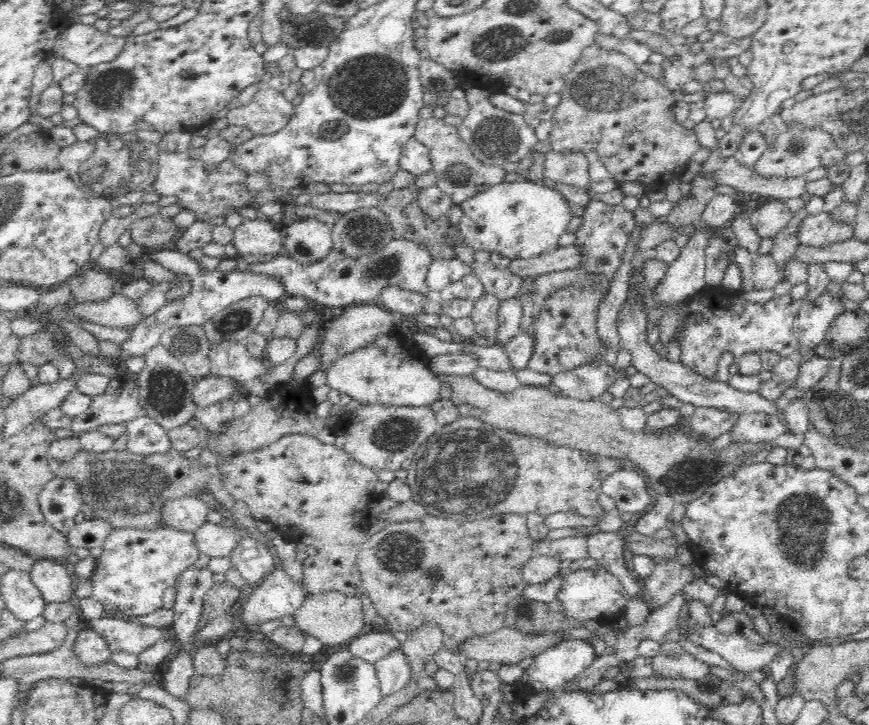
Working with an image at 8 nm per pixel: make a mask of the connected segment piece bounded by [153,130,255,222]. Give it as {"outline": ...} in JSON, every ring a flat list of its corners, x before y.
{"outline":[[171,130,163,133,158,142,158,158,155,172,154,190,160,196,176,196,178,204,184,209,194,212,195,220,208,221,218,215,228,216,230,212,239,212,250,206,255,192,246,187,247,174,233,168,231,160,218,165,207,165,189,154,192,133]]}

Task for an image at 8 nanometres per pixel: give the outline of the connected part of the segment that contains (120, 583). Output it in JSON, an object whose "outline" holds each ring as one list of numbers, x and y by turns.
{"outline":[[156,526,156,527,148,527,147,529,140,529,140,527,120,527,113,528,110,531,110,534,105,538,106,542,104,542,104,546,102,548,102,554,97,558,96,568,91,574,93,592,92,597,96,598,96,600,100,601,104,608,106,608,106,612,110,614,110,616,118,615,123,612,123,617,133,617,138,615,143,615,144,613,149,613,150,611,162,608,162,596,164,590,169,586,172,586,175,583,175,578,183,571,186,570,190,565,194,565,196,559,201,554,199,550,199,546,197,546,196,542,196,533,194,531,182,531,182,529,178,530,174,527,168,526]]}

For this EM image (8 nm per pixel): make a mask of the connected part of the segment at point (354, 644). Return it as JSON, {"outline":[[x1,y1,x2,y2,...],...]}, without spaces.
{"outline":[[377,628,369,633,354,637,347,646,352,654,374,664,388,656,390,652,400,649,401,643,390,630]]}

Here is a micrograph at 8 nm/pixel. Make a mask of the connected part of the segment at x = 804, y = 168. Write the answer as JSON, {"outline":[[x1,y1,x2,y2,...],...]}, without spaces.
{"outline":[[794,126,780,133,773,144,769,146,756,161,752,172,759,178,798,178,806,172,824,167,839,165,845,157,844,152,833,140,819,128,804,128]]}

